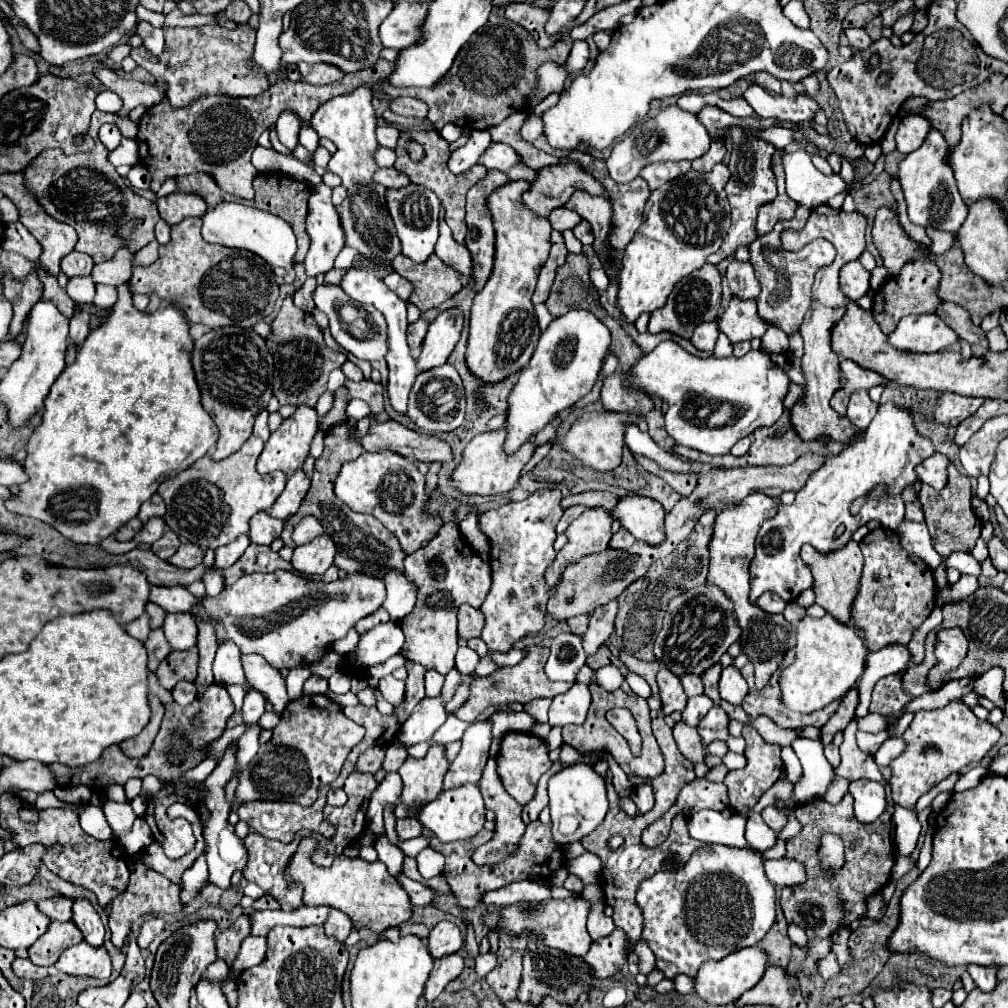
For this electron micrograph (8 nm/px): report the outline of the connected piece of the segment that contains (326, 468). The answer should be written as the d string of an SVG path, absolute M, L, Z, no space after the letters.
M367 417L357 421L357 429L353 433L351 433L347 423L335 425L335 427L331 427L327 431L323 455L315 461L311 489L309 489L305 501L301 503L299 511L295 515L287 517L287 523L291 527L297 527L303 517L313 515L323 525L325 533L335 541L335 545L337 545L335 565L341 571L345 571L345 573L363 573L363 575L371 575L371 577L383 579L385 573L391 571L391 569L403 571L405 553L403 553L397 537L393 537L393 533L389 529L385 529L381 525L381 521L377 521L375 517L351 511L345 503L341 503L335 497L335 491L333 491L333 483L335 483L337 475L339 475L341 465L345 461L349 461L349 459L357 459L365 451L363 445L361 445L361 439L363 439L363 435L367 435L367 431L369 431L369 419Z

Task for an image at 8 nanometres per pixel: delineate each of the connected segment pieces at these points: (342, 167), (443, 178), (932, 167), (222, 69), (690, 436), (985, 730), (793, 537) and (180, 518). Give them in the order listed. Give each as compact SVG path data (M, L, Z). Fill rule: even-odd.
M361 85L355 91L333 97L325 105L321 105L313 113L311 123L317 129L319 137L327 137L337 145L337 153L329 161L329 171L341 177L343 187L349 193L349 197L345 197L345 201L339 207L347 245L357 249L361 257L389 261L401 253L401 241L397 237L397 229L387 209L387 199L385 199L387 187L373 181L373 175L379 169L375 161L375 151L379 149L379 141L375 135L379 117L371 101L373 101L373 89L369 85Z
M401 131L401 143L397 145L395 153L397 153L395 169L401 171L401 173L407 173L413 183L431 189L431 191L441 199L441 203L443 203L443 207L445 207L445 223L451 227L453 237L455 237L459 243L463 243L463 241L465 241L465 235L467 235L467 225L465 225L465 193L467 193L477 181L481 181L481 179L489 173L489 169L483 167L483 165L475 165L475 167L471 167L471 169L465 171L465 173L459 173L459 175L451 173L449 167L447 167L447 161L449 161L449 157L451 157L449 141L445 141L445 139L439 135L439 131ZM411 141L419 143L419 145L423 147L423 151L425 151L425 155L423 155L419 161L413 161L413 159L409 157L409 151L405 149Z
M931 129L925 143L917 151L909 153L899 163L897 179L901 183L901 189L903 189L903 195L905 195L905 201L907 201L911 223L915 223L923 229L935 227L939 231L957 233L957 229L967 219L969 209L967 209L967 205L963 203L963 199L957 191L951 169L945 163L947 153L949 153L949 145L945 143L945 139L941 137L941 133L937 129Z
M248 23L229 31L221 25L205 27L175 27L165 29L165 51L161 57L153 57L145 47L131 49L131 57L143 69L147 69L157 85L167 85L165 97L175 109L181 109L203 95L229 95L229 97L257 97L269 88L264 73L251 73L245 65L253 55L256 30Z
M661 341L651 353L645 353L635 365L631 365L623 377L623 385L627 385L627 389L649 397L659 397L667 403L665 428L675 443L709 455L725 455L739 439L751 435L757 427L773 425L783 413L783 397L791 383L785 371L777 367L763 351L749 351L741 359L733 355L725 359L713 355L697 357L687 353L675 341ZM697 395L719 403L731 403L735 407L735 419L715 429L697 425ZM685 405L687 413L683 413Z
M961 699L949 701L941 709L917 711L911 725L903 733L903 753L889 765L889 787L893 801L905 809L913 809L917 799L931 787L935 787L939 781L943 781L949 773L961 771L971 763L979 763L985 755L989 755L989 751L997 745L999 737L1001 731L995 725L977 719L971 707L965 705Z
M893 401L879 405L879 411L865 431L859 431L849 445L843 447L839 455L829 455L821 469L817 469L807 485L797 491L795 503L785 507L777 501L777 515L763 521L755 543L755 557L751 561L751 601L755 601L763 591L773 591L785 601L793 601L801 591L811 587L813 575L809 567L801 561L801 545L809 543L821 553L841 549L857 527L871 519L877 519L885 529L897 531L903 521L905 505L897 497L889 501L867 501L859 513L851 513L851 503L861 495L869 493L877 481L893 481L897 489L909 485L917 479L915 465L925 461L935 453L931 439L923 437L913 421L913 411L899 407Z
M251 435L249 441L245 441L245 445L231 457L215 461L205 455L189 469L163 481L157 493L165 499L167 505L167 513L163 517L167 527L185 541L197 543L203 549L217 549L247 533L249 519L261 509L269 511L287 485L287 475L281 471L267 475L257 471L255 465L261 451L263 441Z

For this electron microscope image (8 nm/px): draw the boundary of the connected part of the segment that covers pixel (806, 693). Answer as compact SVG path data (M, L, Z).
M829 613L821 619L805 617L799 621L795 651L797 657L793 665L781 671L779 683L785 705L797 713L813 713L843 697L865 669L867 649L863 639L853 627L847 627L845 623L833 619L833 615Z

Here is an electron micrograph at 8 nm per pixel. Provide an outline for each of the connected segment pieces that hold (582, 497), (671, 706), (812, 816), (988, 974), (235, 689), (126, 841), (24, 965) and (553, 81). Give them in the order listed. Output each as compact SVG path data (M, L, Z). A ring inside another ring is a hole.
M585 491L577 495L569 495L563 499L563 507L571 505L585 505L585 507L605 507L605 509L615 509L619 503L619 497L609 491Z
M661 667L661 671L657 673L657 685L659 685L659 695L663 701L663 713L671 715L673 711L683 711L687 705L687 695L681 687L679 677L667 669Z
M849 793L837 805L829 805L827 801L797 805L795 817L801 823L801 833L787 839L785 857L797 859L805 865L807 881L795 887L781 889L781 909L789 923L795 923L807 931L809 945L807 949L793 947L791 961L785 969L791 977L797 977L799 973L815 977L819 973L819 959L827 957L831 951L831 933L843 923L853 923L857 917L861 917L865 913L865 899L889 881L891 867L895 863L895 849L891 841L891 815L893 807L887 807L885 815L881 815L875 823L859 823L853 815L853 797ZM821 833L837 833L845 843L845 865L839 869L837 875L831 877L821 875L821 869L817 865L817 845ZM839 901L843 901L843 907L839 907Z
M969 965L969 975L977 983L981 991L993 991L997 987L997 969L995 967L981 967L981 965Z
M229 685L226 687L231 700L233 701L236 711L240 711L243 705L243 697L247 692L247 688L243 685Z
M139 817L133 825L133 831L127 837L121 837L119 843L127 855L137 855L137 853L145 851L153 843L153 835L151 835L151 829L145 823L145 819Z
M17 957L13 961L13 971L15 971L17 977L33 979L33 981L39 981L39 979L47 977L47 967L37 967L29 959L21 959L21 957Z
M545 63L537 69L539 73L539 91L533 95L533 101L529 103L529 107L537 105L543 97L547 97L551 91L561 91L563 83L565 83L565 67L557 67L553 63Z

